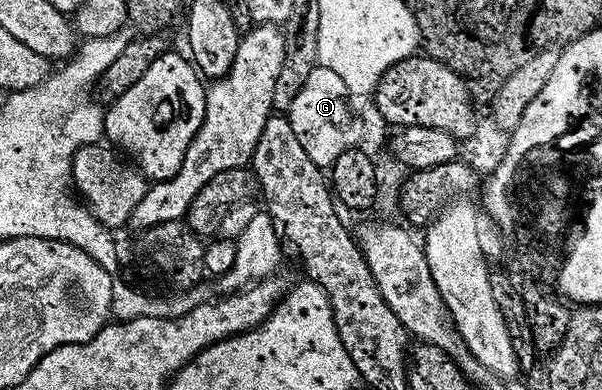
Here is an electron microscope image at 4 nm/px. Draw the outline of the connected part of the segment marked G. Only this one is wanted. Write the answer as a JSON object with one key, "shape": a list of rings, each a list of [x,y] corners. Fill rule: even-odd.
{"shape":[[[316,65],[308,80],[304,80],[304,88],[296,92],[296,100],[292,100],[288,117],[292,124],[292,132],[296,132],[296,140],[300,140],[304,152],[308,152],[312,164],[329,168],[348,148],[358,146],[362,138],[362,122],[354,115],[350,107],[352,95],[350,89],[332,72],[332,68]]]}

